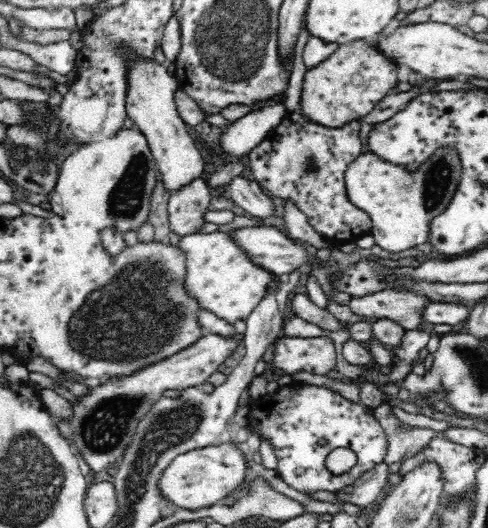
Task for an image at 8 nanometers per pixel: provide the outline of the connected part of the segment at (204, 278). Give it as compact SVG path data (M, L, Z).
M212 232L212 233L192 233L190 235L182 236L176 248L184 254L184 266L186 266L186 275L184 275L184 292L194 298L198 302L198 309L204 309L217 318L224 320L230 324L234 324L239 320L247 320L255 309L258 301L266 295L266 287L268 285L275 288L272 284L274 274L256 266L254 262L248 260L246 252L242 248L238 248L228 232Z

